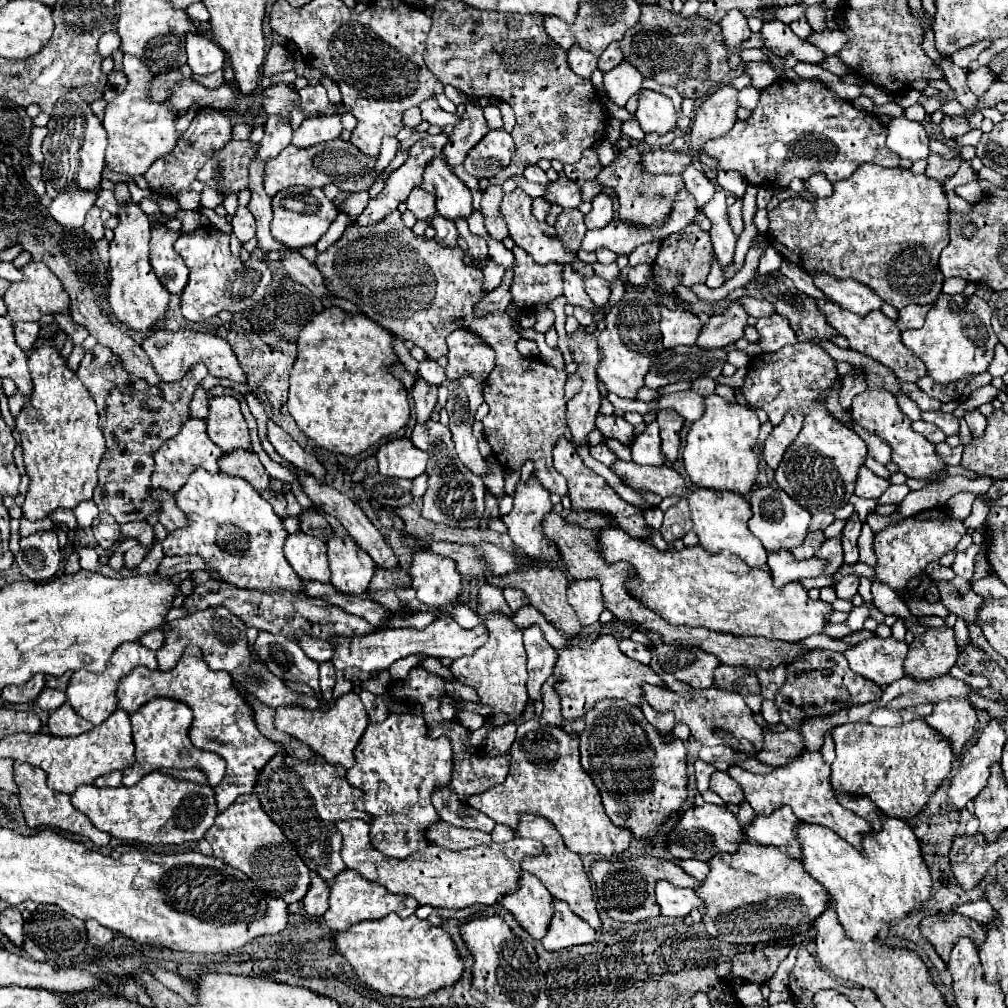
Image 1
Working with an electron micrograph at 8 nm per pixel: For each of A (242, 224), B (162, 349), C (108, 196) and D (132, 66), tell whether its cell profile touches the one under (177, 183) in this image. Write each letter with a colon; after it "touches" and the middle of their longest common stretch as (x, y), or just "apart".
A: apart
B: apart
C: apart
D: touches (162, 155)

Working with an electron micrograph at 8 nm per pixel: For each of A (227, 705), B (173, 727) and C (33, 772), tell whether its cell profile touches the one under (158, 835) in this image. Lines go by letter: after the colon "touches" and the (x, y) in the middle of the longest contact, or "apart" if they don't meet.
A: touches (214, 800)
B: touches (140, 779)
C: touches (88, 818)

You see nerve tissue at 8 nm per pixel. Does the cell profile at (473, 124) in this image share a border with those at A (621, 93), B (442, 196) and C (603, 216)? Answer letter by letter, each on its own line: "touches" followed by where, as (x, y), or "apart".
A: apart
B: touches (446, 164)
C: apart

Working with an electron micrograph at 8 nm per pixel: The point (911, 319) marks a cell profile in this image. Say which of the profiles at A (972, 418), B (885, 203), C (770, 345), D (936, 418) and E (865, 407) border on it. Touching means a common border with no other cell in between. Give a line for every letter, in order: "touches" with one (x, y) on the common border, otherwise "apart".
A: apart
B: touches (915, 304)
C: apart
D: apart
E: apart

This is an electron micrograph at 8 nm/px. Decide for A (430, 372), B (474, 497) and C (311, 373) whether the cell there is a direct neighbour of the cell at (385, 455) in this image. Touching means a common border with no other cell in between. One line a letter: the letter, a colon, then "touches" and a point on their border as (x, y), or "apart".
A: apart
B: touches (423, 451)
C: touches (387, 438)

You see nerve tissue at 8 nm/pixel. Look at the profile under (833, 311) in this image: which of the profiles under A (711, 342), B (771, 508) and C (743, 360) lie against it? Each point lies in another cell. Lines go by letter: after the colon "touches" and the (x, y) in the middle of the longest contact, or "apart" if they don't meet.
A: apart
B: apart
C: apart

